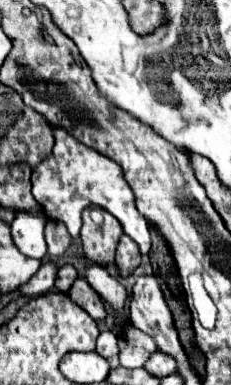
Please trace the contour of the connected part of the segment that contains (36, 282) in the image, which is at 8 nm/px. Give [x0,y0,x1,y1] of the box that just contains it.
[18,262,56,298]

